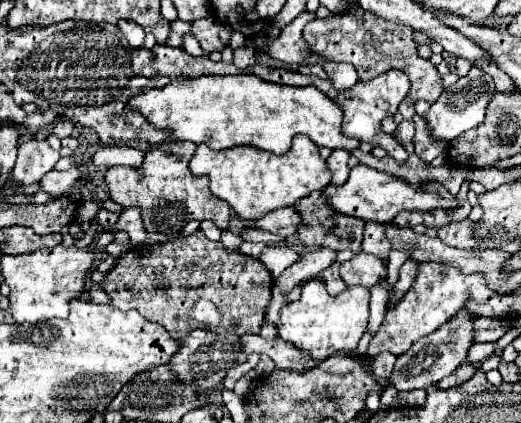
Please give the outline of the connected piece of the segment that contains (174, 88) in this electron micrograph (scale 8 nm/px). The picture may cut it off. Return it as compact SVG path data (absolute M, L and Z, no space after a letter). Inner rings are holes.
M206 75L196 79L174 79L162 89L144 91L138 97L130 99L130 107L138 109L154 127L158 129L172 129L172 139L176 141L192 141L196 145L208 143L212 149L228 149L240 145L252 145L276 155L288 153L294 135L306 133L316 145L328 149L346 149L354 151L360 147L360 141L350 139L342 133L342 109L332 103L322 91L314 85L308 87L288 87L288 85L274 85L262 81L256 75Z

